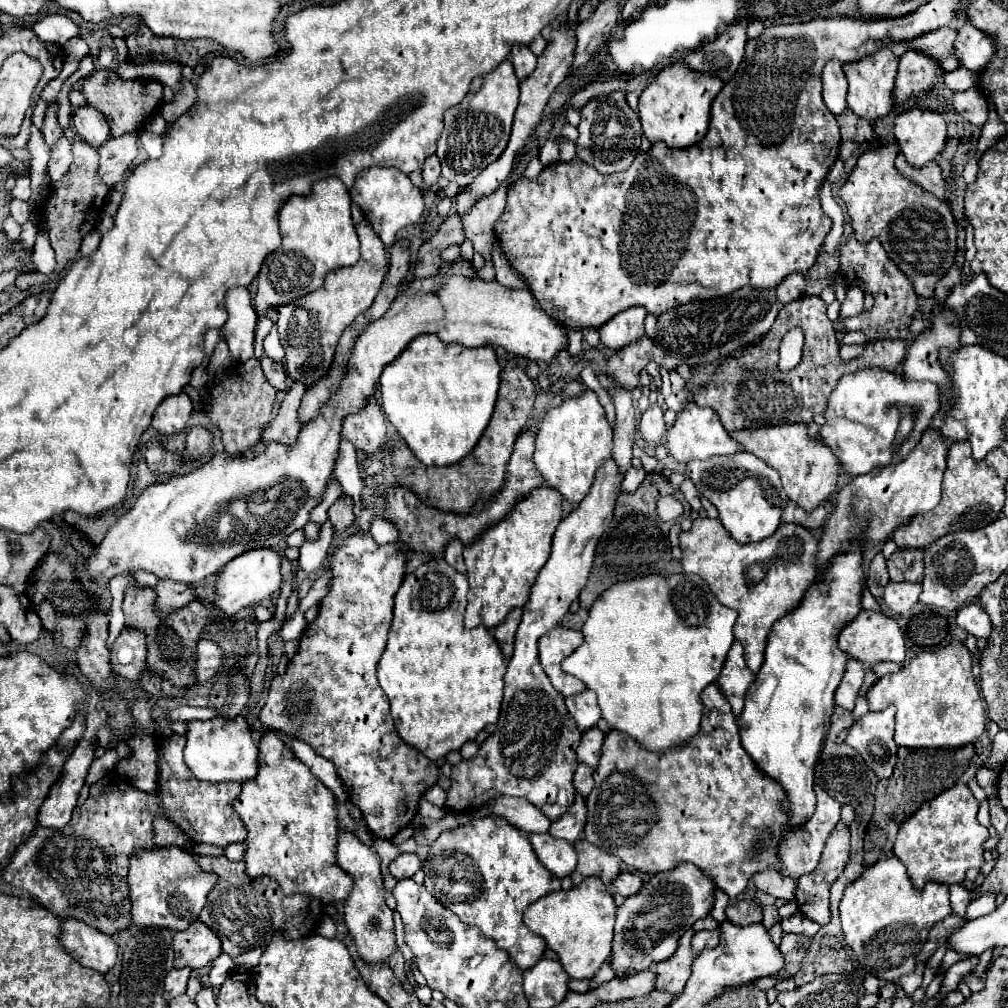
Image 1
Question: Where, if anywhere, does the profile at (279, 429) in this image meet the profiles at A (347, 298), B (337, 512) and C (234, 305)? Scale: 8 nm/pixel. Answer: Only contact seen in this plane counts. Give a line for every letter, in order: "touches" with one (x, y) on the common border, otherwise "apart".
A: touches (299, 382)
B: apart
C: apart

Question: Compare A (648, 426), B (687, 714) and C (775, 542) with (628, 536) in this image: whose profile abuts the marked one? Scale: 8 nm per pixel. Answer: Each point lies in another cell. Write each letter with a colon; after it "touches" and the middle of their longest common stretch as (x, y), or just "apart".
A: apart
B: touches (633, 578)
C: touches (681, 565)

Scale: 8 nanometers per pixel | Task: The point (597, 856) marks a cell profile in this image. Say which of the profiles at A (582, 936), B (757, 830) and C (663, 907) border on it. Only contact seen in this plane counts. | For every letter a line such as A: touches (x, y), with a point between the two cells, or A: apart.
A: touches (593, 875)
B: touches (603, 849)
C: apart

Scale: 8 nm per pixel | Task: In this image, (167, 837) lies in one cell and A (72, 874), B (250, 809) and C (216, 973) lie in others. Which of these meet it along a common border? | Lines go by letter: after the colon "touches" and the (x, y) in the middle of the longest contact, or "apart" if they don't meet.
A: touches (170, 822)
B: apart
C: apart

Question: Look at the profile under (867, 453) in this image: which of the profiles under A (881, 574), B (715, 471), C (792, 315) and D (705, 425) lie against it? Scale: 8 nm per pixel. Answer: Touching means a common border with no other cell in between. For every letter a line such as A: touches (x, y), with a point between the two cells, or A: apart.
A: apart
B: apart
C: touches (853, 372)
D: apart

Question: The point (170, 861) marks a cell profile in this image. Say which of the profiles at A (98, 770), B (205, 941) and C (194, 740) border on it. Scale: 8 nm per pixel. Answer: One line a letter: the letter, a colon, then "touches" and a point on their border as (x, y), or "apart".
A: apart
B: touches (187, 928)
C: apart

